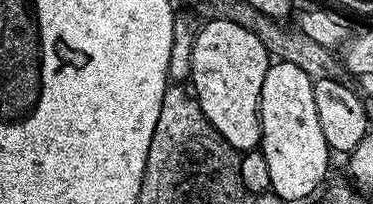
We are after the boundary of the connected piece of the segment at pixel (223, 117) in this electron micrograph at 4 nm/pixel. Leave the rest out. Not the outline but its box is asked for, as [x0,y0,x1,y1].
[191,19,272,151]

